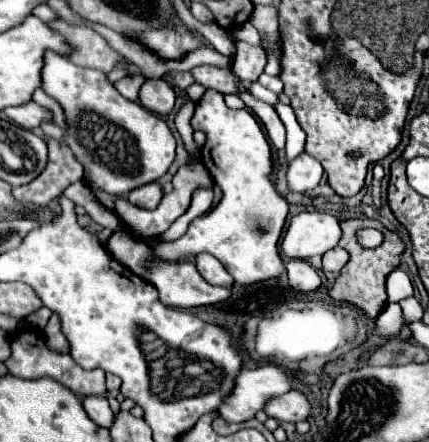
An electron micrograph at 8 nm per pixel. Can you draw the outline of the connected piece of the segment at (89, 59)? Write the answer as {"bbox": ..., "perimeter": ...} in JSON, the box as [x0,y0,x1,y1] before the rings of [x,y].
{"bbox":[48,19,122,73],"perimeter":[[[62,19],[50,21],[48,27],[56,33],[60,33],[66,43],[74,49],[72,53],[68,53],[70,61],[74,61],[76,65],[82,67],[92,67],[92,69],[100,69],[104,73],[110,73],[112,67],[122,59],[122,55],[118,55],[108,43],[106,39],[102,39],[96,31],[86,29],[86,27],[72,27]]]}

